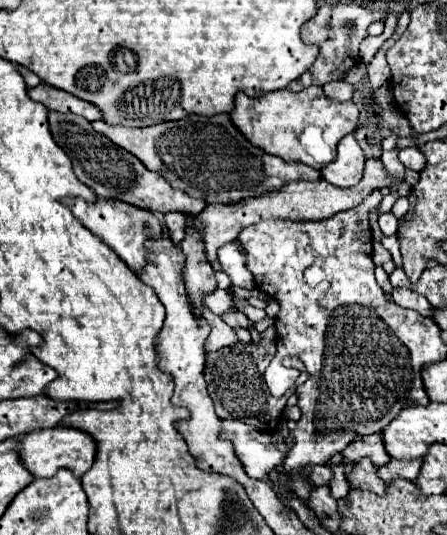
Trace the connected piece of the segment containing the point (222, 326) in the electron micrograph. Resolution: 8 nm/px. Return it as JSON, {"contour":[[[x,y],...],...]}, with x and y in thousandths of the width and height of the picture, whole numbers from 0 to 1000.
{"contour":[[[454,574],[450,581],[454,581],[454,593],[472,607],[472,622],[468,622],[463,637],[459,637],[459,652],[463,656],[485,656],[494,649],[512,649],[512,645],[526,645],[535,637],[530,626],[526,626],[526,619],[490,589],[481,589],[463,574]]]}

